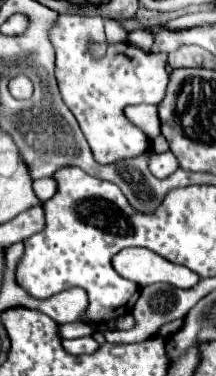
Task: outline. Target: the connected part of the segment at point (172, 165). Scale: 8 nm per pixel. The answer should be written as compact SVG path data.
M166 151L166 153L154 153L148 161L148 169L154 177L158 179L166 179L168 175L172 175L176 169L178 169L178 161L174 157L172 151Z

